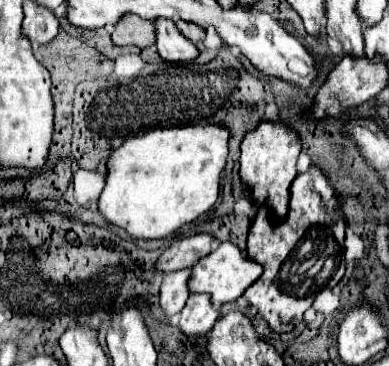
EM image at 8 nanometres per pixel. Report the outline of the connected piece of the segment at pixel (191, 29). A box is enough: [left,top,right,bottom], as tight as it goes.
[175,21,205,43]

